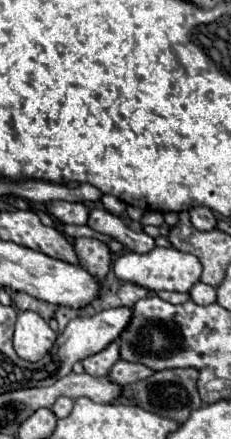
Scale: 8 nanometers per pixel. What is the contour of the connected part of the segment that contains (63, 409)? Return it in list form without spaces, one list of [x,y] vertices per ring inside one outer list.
[[[59,397],[57,401],[55,401],[55,405],[51,407],[51,411],[61,419],[61,417],[67,417],[69,413],[71,413],[71,409],[73,409],[73,399],[69,399],[69,397]]]

